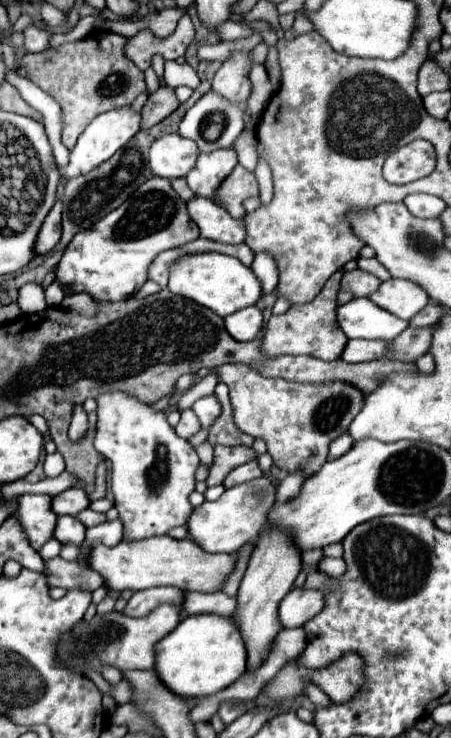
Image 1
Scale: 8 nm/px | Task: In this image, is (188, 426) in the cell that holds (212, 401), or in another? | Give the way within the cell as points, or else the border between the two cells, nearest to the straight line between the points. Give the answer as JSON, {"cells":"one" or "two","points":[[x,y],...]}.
{"cells":"two","points":[[189,440],[190,438],[193,438],[200,431],[201,428],[198,416],[196,416],[196,413],[192,409]]}

